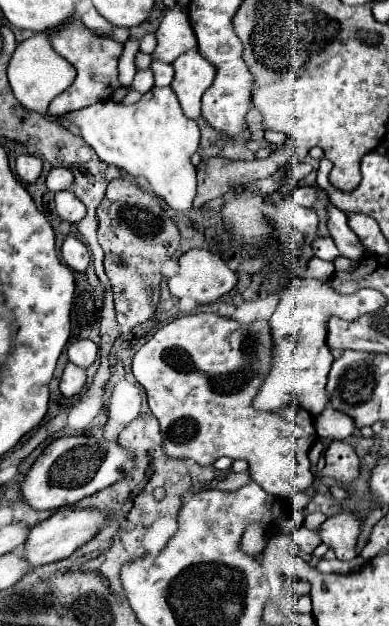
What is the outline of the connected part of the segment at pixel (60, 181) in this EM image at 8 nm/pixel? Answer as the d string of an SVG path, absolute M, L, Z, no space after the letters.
M52 168L46 178L48 190L52 190L52 192L68 190L68 188L72 188L72 182L74 182L74 174L68 168Z

